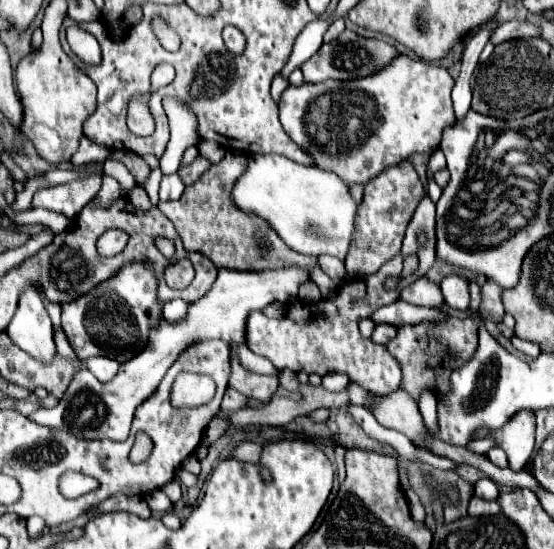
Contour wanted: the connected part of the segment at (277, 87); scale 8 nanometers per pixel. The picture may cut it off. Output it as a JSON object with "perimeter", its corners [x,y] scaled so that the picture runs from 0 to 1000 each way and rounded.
{"perimeter":[[[500,135],[500,138],[493,142],[493,153],[489,153],[489,175],[493,175],[496,186],[504,186],[504,175],[507,175],[507,168],[511,168],[518,157],[522,157],[522,146],[511,142],[507,135]]]}

